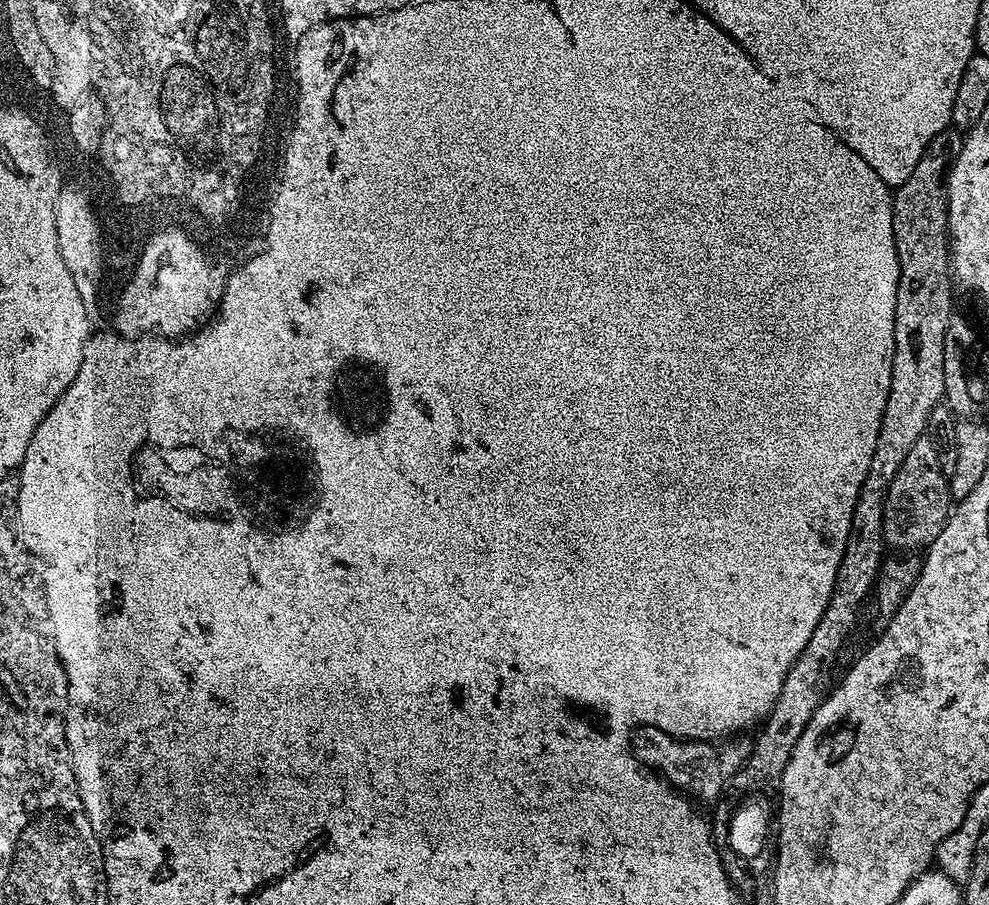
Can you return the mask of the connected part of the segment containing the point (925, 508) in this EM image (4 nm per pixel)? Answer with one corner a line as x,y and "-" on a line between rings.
922,438
910,446
906,462
902,462
898,474
894,474
884,503
884,542
889,549
904,554
927,549
947,524
950,515
948,477
939,465
939,456
937,445
935,447
928,438

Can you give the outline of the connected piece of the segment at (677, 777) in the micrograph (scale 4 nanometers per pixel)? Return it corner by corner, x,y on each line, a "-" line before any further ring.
642,724
639,728
632,729
628,737
628,747
638,763
667,781
677,793
685,797
693,796
688,797
693,801
715,802
721,799
728,780
743,766
745,758
748,757
749,741
740,739
744,738
728,738
723,742
682,740
654,726

